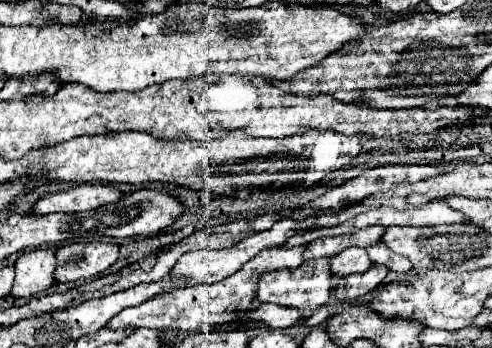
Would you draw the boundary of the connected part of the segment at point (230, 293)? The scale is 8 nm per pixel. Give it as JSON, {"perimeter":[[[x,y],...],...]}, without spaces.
{"perimeter":[[[273,247],[261,251],[253,261],[249,261],[239,273],[213,283],[213,285],[191,285],[173,291],[165,291],[163,295],[153,297],[153,301],[145,301],[137,307],[127,307],[117,313],[107,327],[109,329],[127,329],[127,327],[153,327],[153,329],[181,329],[181,331],[209,331],[211,325],[217,325],[217,319],[225,311],[249,311],[253,299],[257,297],[257,281],[261,273],[289,269],[303,263],[305,247]]]}

